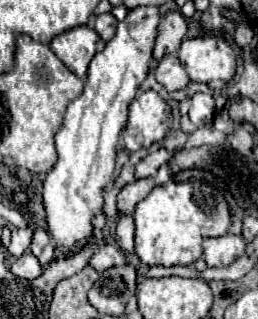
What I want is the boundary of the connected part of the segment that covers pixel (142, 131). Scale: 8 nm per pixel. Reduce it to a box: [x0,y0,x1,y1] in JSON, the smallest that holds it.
[123,92,171,150]

